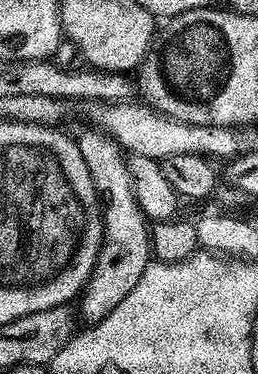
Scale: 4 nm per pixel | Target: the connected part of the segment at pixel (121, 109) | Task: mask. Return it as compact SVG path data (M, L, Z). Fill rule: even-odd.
M94 101L89 104L90 115L97 126L105 131L123 152L140 157L152 157L161 160L172 157L176 153L185 155L204 155L215 160L229 160L239 154L238 139L233 130L228 127L209 127L208 125L192 125L170 119L167 115L159 115L153 107L145 102L117 101L105 103ZM218 158L218 159L217 159Z

